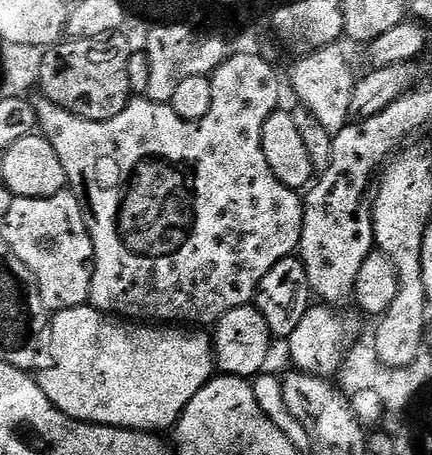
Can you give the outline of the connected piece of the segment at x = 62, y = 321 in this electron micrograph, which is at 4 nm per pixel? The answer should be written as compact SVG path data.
M89 305L84 307L73 307L57 312L50 321L50 345L49 354L54 354L54 367L46 371L46 375L39 374L37 381L44 389L44 393L55 405L69 415L72 419L81 419L84 423L103 423L105 427L128 427L131 431L148 431L151 433L163 433L175 426L182 418L184 409L200 393L200 389L205 383L210 382L216 371L214 352L209 338L202 335L189 335L189 330L179 329L174 325L127 325L117 318L103 315L96 308Z

